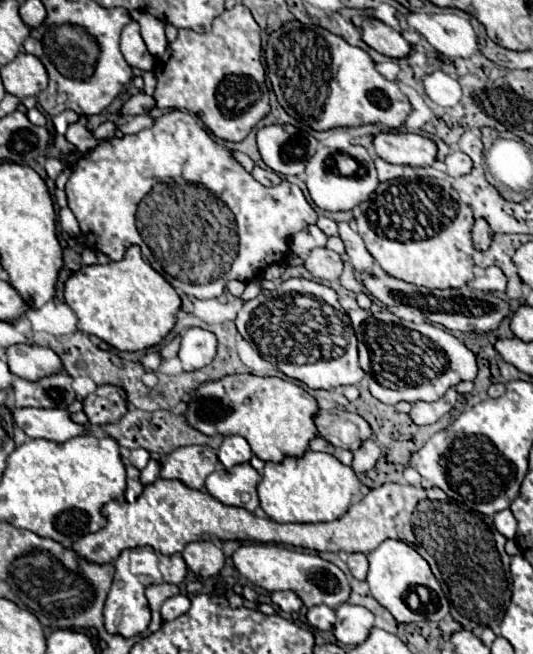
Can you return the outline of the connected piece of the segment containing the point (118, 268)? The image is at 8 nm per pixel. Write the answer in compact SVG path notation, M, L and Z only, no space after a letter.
M129 246L121 262L109 262L103 266L83 266L79 272L75 272L65 282L65 302L77 314L77 328L81 332L93 334L117 350L131 352L157 346L173 330L177 322L177 312L181 310L181 296L177 294L177 290L157 270L153 270L153 266L147 260L143 260L141 250L137 246Z

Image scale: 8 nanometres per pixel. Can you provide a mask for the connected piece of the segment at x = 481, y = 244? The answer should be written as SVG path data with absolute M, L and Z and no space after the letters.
M477 218L477 220L473 222L471 238L473 238L473 246L475 246L477 250L487 250L487 248L489 248L489 244L491 244L491 228L489 228L487 220Z

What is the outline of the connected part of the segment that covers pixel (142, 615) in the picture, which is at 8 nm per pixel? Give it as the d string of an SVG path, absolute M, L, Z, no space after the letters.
M129 550L121 552L121 556L115 560L115 582L113 582L113 588L107 596L105 610L103 610L105 628L109 634L119 634L123 638L131 638L131 636L145 632L145 628L149 626L149 620L151 620L151 610L149 610L149 604L145 598L145 588L149 584L151 584L149 576L135 576L129 570Z

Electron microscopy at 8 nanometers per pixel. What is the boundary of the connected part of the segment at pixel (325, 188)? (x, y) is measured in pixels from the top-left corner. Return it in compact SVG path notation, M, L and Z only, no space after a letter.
M351 146L351 150L347 152L349 156L353 156L357 162L361 162L361 170L359 170L359 176L353 176L353 178L347 178L347 176L341 176L341 174L333 174L327 166L325 166L325 158L327 158L327 148L319 148L317 154L309 160L307 164L307 170L305 170L305 184L307 184L307 190L313 198L313 202L321 208L321 210L329 210L329 212L339 212L339 210L351 210L355 208L357 204L361 204L363 200L367 200L379 180L377 180L377 170L375 170L375 164L373 164L373 158L369 156L367 148L363 146Z

